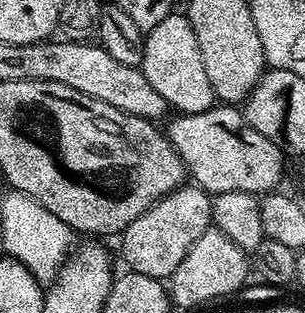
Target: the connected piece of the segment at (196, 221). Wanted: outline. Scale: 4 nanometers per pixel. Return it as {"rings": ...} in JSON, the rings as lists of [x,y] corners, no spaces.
{"rings":[[[181,185],[158,202],[152,203],[122,233],[124,259],[127,270],[137,271],[146,277],[167,280],[182,265],[182,257],[190,253],[190,245],[213,226],[212,195],[195,185]]]}

